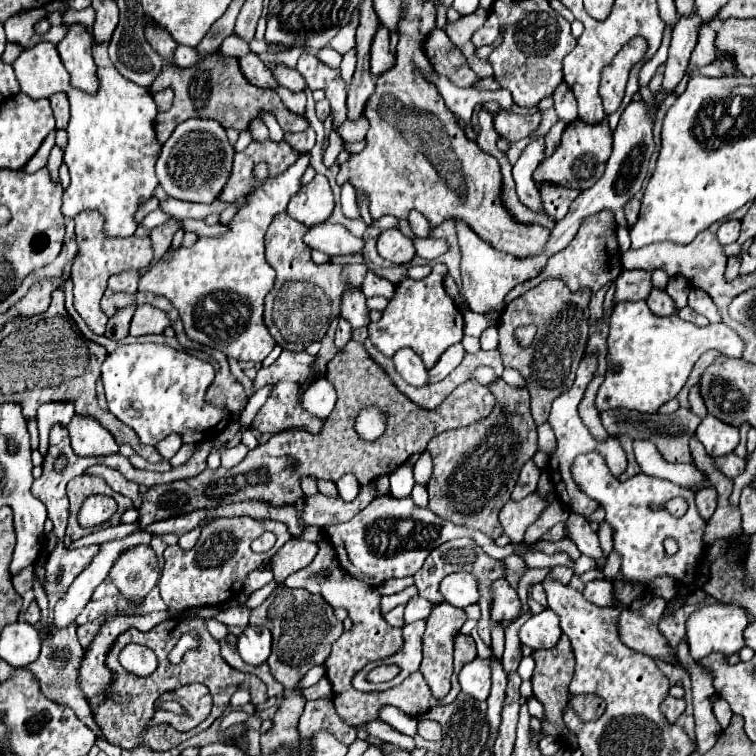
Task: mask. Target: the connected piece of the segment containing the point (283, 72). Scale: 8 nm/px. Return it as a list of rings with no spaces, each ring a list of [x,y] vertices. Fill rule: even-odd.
[[[275,66],[273,76],[279,80],[281,86],[289,88],[291,92],[305,92],[305,88],[307,88],[303,76],[297,70],[291,70],[291,68],[285,68],[285,66]]]

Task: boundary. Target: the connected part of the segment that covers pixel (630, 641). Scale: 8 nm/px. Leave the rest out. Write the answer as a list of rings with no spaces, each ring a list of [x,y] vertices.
[[[659,596],[653,598],[649,606],[645,606],[639,612],[623,610],[619,618],[619,632],[621,640],[641,654],[647,654],[655,660],[667,662],[667,664],[679,664],[673,648],[665,640],[665,636],[659,632],[659,610],[665,610],[667,602]]]

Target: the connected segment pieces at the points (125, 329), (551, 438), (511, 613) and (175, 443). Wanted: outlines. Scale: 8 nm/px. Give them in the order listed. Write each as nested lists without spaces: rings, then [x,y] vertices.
[[[135,304],[131,306],[125,306],[121,308],[115,316],[109,318],[107,322],[107,330],[105,330],[105,336],[111,338],[111,340],[123,340],[127,334],[129,334],[129,324],[131,324],[131,318],[135,314]]]
[[[541,424],[537,428],[537,434],[539,434],[539,450],[545,452],[545,454],[551,454],[551,450],[556,448],[556,437],[551,426],[549,424]]]
[[[505,578],[493,584],[493,606],[491,606],[491,620],[501,622],[507,626],[515,618],[521,616],[521,600],[517,592],[509,586]]]
[[[171,434],[171,436],[167,436],[165,440],[161,440],[155,448],[157,448],[157,452],[165,458],[165,460],[169,460],[171,456],[175,456],[175,452],[181,448],[181,436],[175,436],[175,434]]]

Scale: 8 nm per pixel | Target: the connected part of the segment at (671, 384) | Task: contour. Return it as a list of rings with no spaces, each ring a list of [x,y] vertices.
[[[617,302],[607,344],[613,372],[607,372],[599,388],[597,408],[627,408],[643,414],[655,414],[665,402],[679,394],[703,352],[719,350],[727,358],[741,358],[745,348],[743,338],[723,322],[699,328],[679,316],[659,318],[651,314],[645,302]]]

